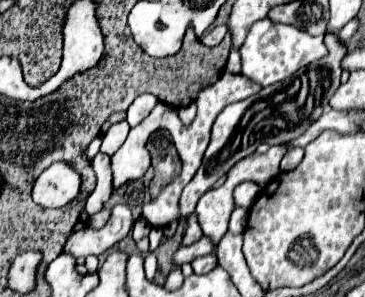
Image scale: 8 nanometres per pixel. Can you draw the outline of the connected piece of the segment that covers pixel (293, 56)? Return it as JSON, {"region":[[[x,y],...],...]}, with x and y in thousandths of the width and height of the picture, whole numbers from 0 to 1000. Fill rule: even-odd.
{"region":[[[715,61],[699,74],[699,88],[688,88],[660,155],[660,249],[715,290],[737,290],[792,263],[803,242],[852,215],[858,202],[885,195],[890,182],[896,162],[885,148],[885,121],[852,121],[847,108],[819,101],[808,88],[759,81],[742,61]],[[737,108],[748,114],[737,121]]]}

